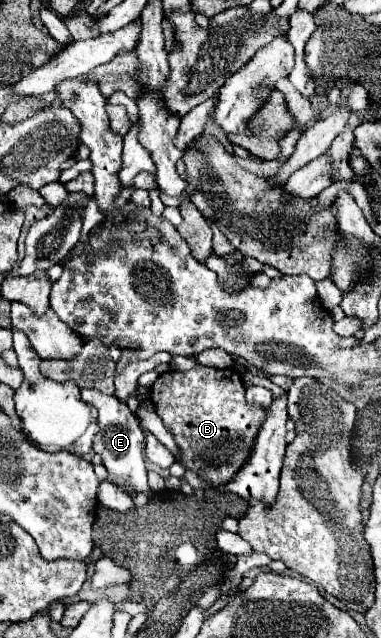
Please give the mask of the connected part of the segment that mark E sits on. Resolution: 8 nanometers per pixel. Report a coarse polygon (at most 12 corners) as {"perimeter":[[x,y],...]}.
{"perimeter":[[96,389],[94,451],[108,473],[146,491],[144,431],[126,403]]}

